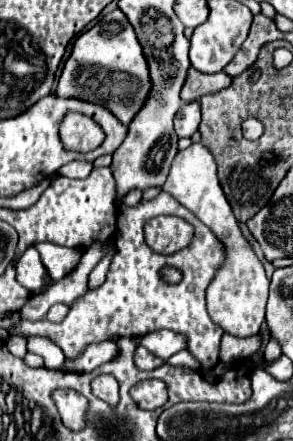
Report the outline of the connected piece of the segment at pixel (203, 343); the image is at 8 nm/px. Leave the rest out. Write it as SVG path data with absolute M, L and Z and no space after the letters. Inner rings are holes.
M160 192L156 198L140 202L134 208L122 204L116 224L116 254L112 258L106 282L98 290L88 290L86 296L80 298L80 302L74 302L68 316L60 324L52 324L48 320L38 322L22 320L16 332L22 336L28 334L48 336L64 350L68 358L74 358L82 352L84 346L92 342L102 342L112 334L136 338L156 330L172 330L186 336L186 350L200 362L202 372L212 370L216 362L228 364L229 370L238 359L251 357L260 352L262 336L256 334L252 337L239 338L224 333L223 338L220 334L221 343L218 342L218 326L212 326L212 320L206 312L206 288L212 282L212 274L216 274L216 270L220 268L220 262L224 262L224 248L220 246L220 240L212 234L208 226L204 226L190 210L180 206L168 192ZM162 214L186 218L186 222L194 226L192 242L172 256L156 254L144 242L144 222L148 222L148 218ZM166 264L176 266L184 272L180 284L164 286L164 282L158 276L158 270Z

